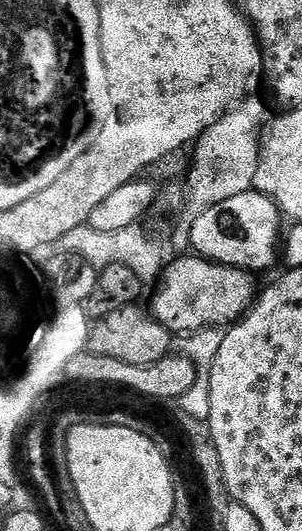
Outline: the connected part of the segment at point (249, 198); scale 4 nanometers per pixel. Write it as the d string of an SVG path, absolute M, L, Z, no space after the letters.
M251 190L225 199L205 210L192 227L191 246L205 260L229 268L266 272L280 260L280 237L284 232L284 216L272 197Z

